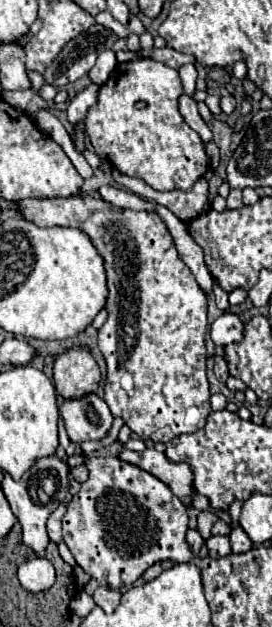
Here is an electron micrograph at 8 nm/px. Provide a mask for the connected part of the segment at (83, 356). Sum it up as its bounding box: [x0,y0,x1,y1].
[54,347,100,399]

